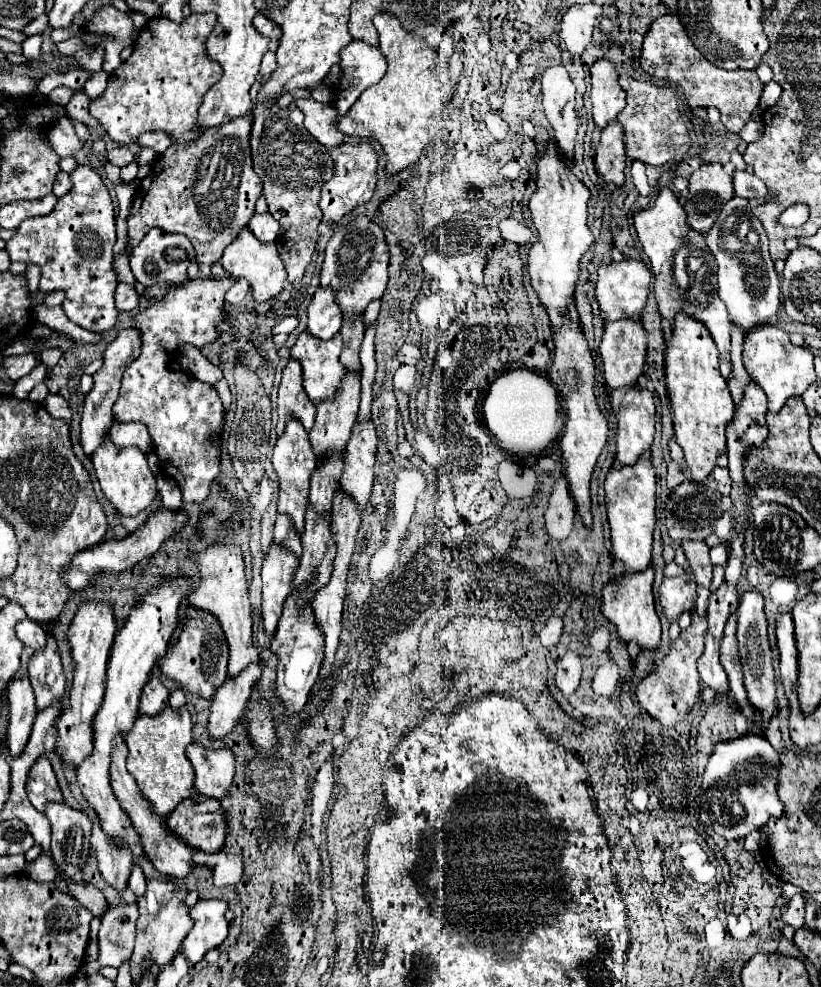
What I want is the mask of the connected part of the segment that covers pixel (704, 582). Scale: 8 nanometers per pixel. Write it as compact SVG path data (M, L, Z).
M687 540L681 544L687 556L687 562L697 578L697 602L695 608L699 612L707 610L707 600L711 596L711 580L713 580L713 564L709 560L709 546L703 540Z

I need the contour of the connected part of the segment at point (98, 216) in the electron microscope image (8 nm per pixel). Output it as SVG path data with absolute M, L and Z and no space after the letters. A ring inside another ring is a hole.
M87 166L71 172L73 188L57 200L57 206L45 218L27 218L17 228L17 234L7 242L11 260L35 262L41 266L39 290L65 290L67 298L63 310L69 320L91 332L113 328L117 308L113 292L117 276L113 272L113 244L115 244L115 212L111 196L101 176Z

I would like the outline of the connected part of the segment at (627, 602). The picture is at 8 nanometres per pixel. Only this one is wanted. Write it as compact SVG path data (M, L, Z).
M649 566L639 574L623 574L621 578L615 578L603 586L601 612L609 622L617 626L619 640L623 642L637 640L641 648L657 648L661 642L661 622L655 610L653 580L655 580L655 570Z

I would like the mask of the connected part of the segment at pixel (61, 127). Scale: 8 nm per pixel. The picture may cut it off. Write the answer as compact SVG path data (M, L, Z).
M67 116L59 118L51 128L51 146L55 146L55 152L61 154L61 158L73 156L77 150L83 148L83 140L75 134L73 124Z

